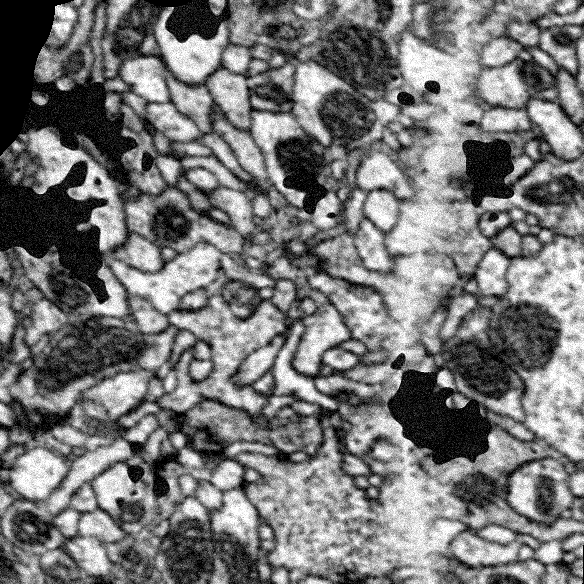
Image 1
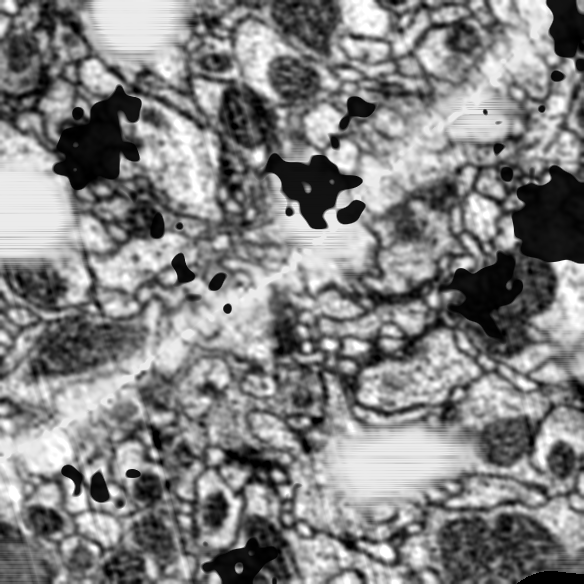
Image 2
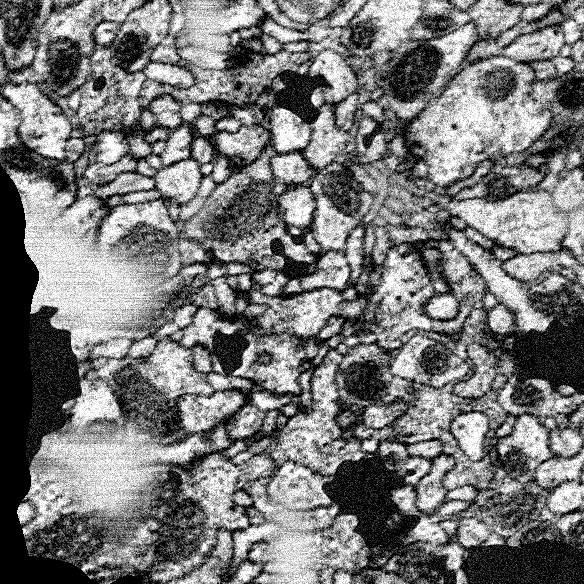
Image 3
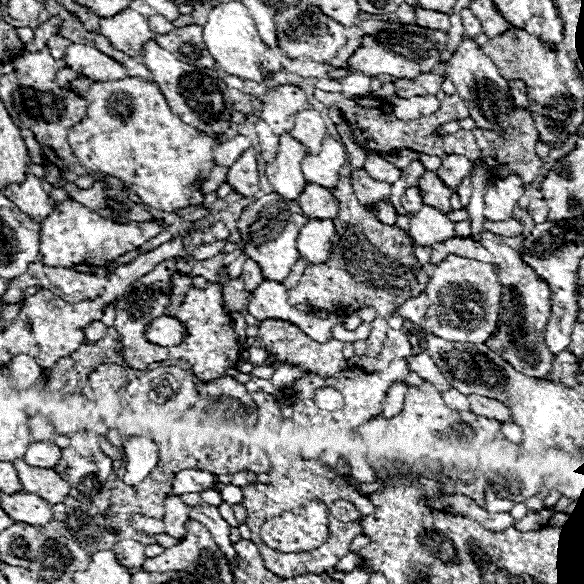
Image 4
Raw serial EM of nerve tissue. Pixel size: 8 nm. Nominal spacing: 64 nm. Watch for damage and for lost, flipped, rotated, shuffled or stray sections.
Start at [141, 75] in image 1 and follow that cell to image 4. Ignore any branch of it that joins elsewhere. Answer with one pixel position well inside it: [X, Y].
[81, 59]

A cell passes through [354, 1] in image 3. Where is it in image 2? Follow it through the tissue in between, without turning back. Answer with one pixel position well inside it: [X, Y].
[329, 81]

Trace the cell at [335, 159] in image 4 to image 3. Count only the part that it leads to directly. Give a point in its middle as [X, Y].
[286, 137]

